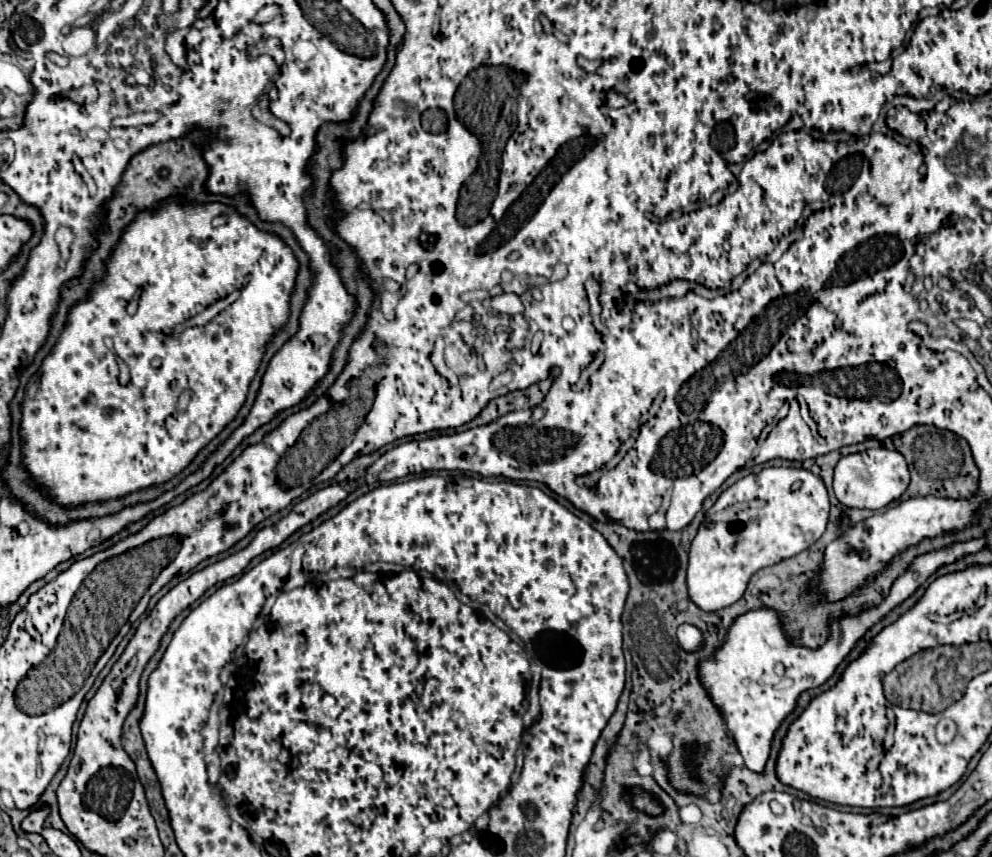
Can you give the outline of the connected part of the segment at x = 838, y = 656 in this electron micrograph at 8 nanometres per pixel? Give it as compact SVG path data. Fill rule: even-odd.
M955 542L941 550L933 550L917 556L911 562L911 566L893 582L889 594L883 598L879 606L865 608L857 614L833 618L829 622L827 642L815 650L795 644L783 632L779 622L779 612L773 608L757 608L733 620L733 628L729 628L725 636L725 644L721 644L721 648L717 648L717 652L713 652L711 658L699 662L697 674L707 696L721 710L721 716L727 726L727 734L733 738L747 768L757 772L763 770L775 730L780 727L783 718L795 708L795 702L803 690L825 684L827 678L835 673L837 667L867 630L877 620L881 620L891 608L895 608L907 596L911 596L917 590L917 586L925 582L927 576L933 574L941 564L949 564L961 558L963 554L969 554L967 550L963 550L957 556L953 548Z

